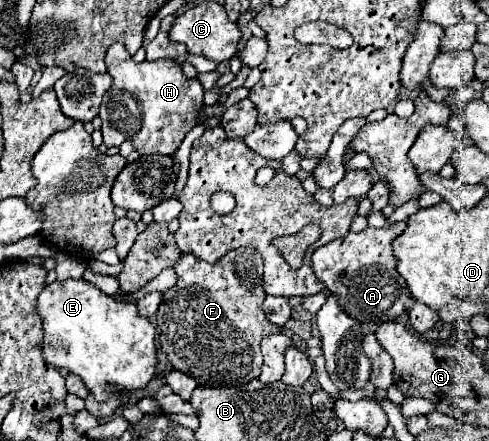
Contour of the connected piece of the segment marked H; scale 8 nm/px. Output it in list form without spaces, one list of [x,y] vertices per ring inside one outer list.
[[[113,44],[107,50],[105,64],[107,64],[107,72],[113,78],[113,86],[109,88],[109,92],[105,92],[101,112],[99,112],[99,118],[103,120],[103,126],[101,126],[103,144],[107,148],[111,148],[111,146],[121,146],[125,140],[129,140],[139,154],[159,154],[161,152],[163,156],[173,156],[177,152],[177,148],[181,146],[185,134],[193,126],[199,124],[197,116],[199,116],[199,110],[203,108],[201,82],[197,78],[187,78],[183,74],[181,64],[177,64],[175,60],[155,60],[155,62],[145,60],[141,64],[135,64],[123,44]]]

